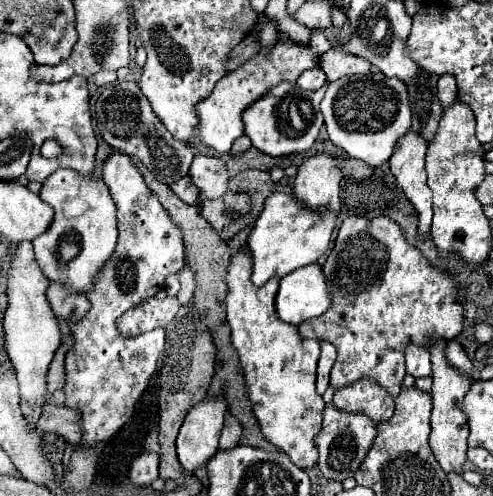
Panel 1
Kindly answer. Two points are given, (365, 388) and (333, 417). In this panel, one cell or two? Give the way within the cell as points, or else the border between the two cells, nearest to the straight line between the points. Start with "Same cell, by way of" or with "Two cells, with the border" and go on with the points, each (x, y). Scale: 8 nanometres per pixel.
Two cells, with the border (333, 402), (340, 411), (363, 413), (371, 417), (374, 423), (377, 424)

